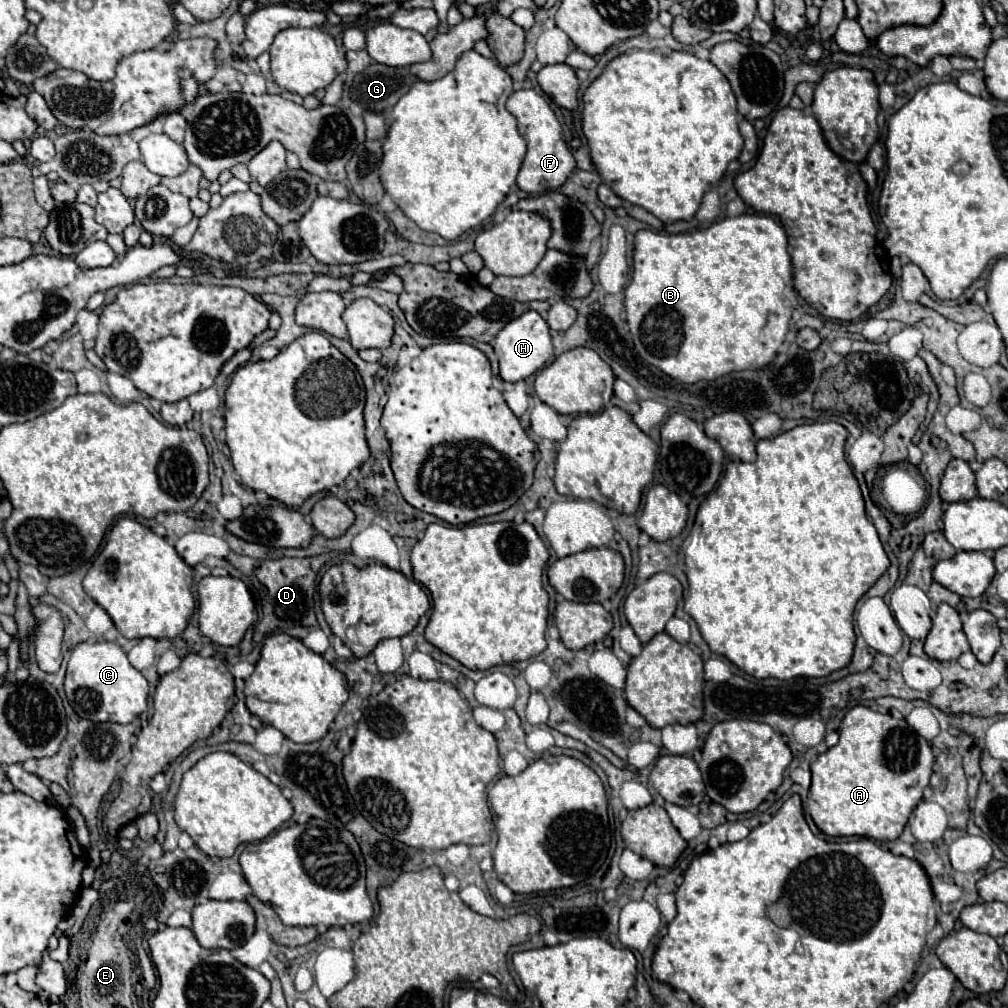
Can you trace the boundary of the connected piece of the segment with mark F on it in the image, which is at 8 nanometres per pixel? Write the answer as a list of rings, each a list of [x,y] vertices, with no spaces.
[[[532,89],[514,91],[506,101],[506,109],[516,117],[518,131],[528,143],[528,153],[522,161],[518,181],[516,181],[518,187],[530,195],[558,189],[568,179],[568,175],[574,171],[576,161],[574,161],[572,149],[566,145],[562,125],[558,123],[554,111],[546,103],[546,99]]]

